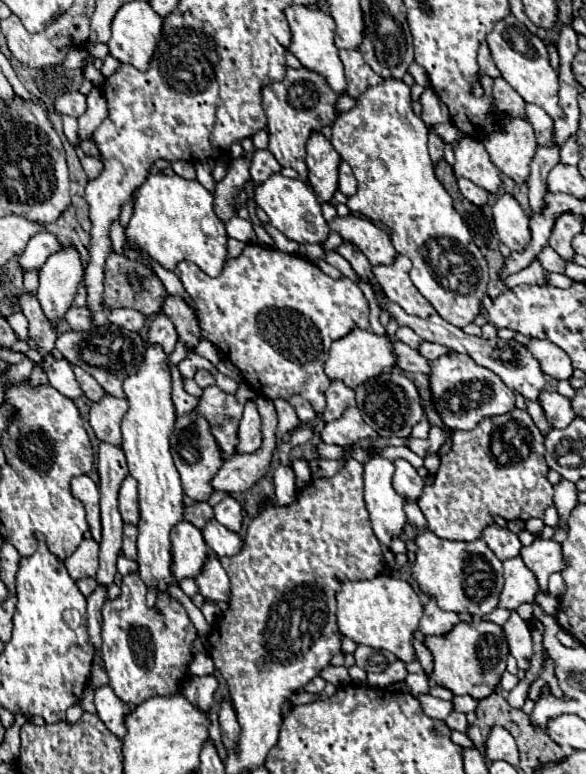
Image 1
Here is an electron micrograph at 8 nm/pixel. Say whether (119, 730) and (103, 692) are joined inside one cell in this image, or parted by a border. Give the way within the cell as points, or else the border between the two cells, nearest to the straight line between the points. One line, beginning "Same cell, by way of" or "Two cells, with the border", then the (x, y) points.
Same cell, by way of (116, 722)

